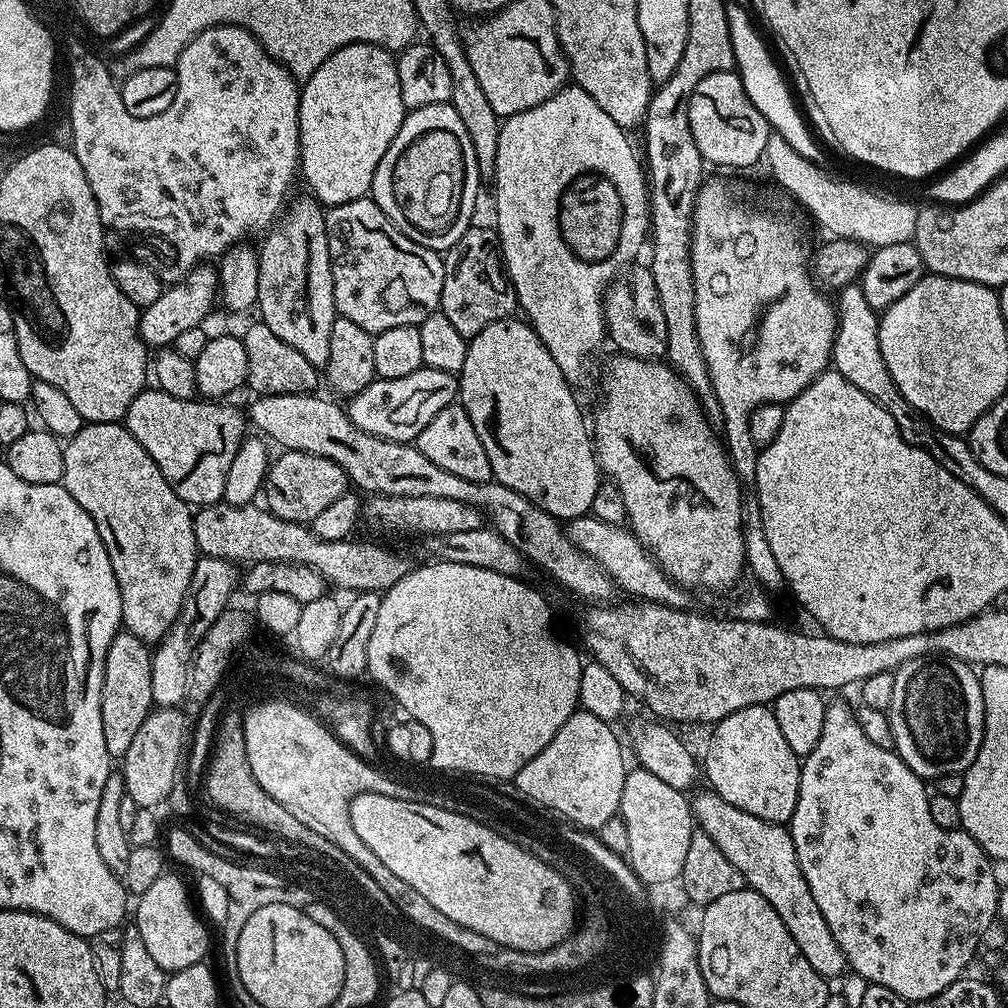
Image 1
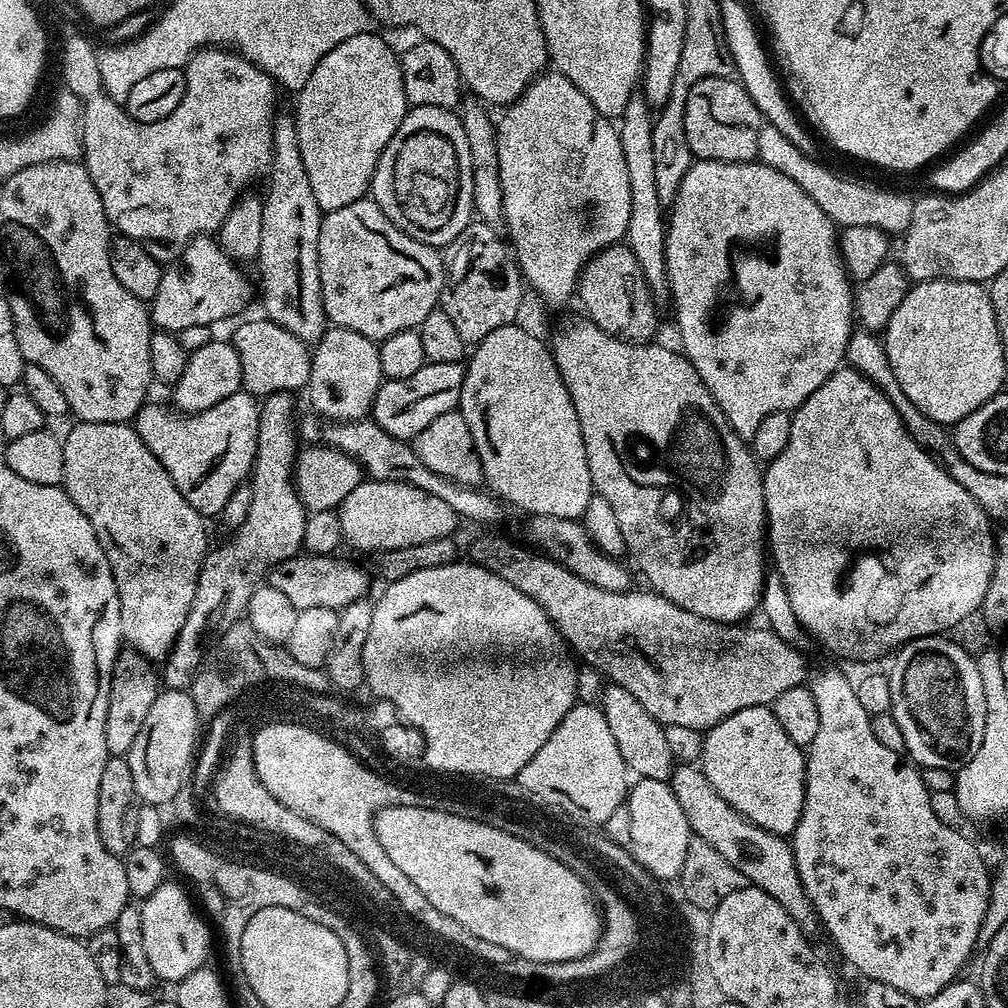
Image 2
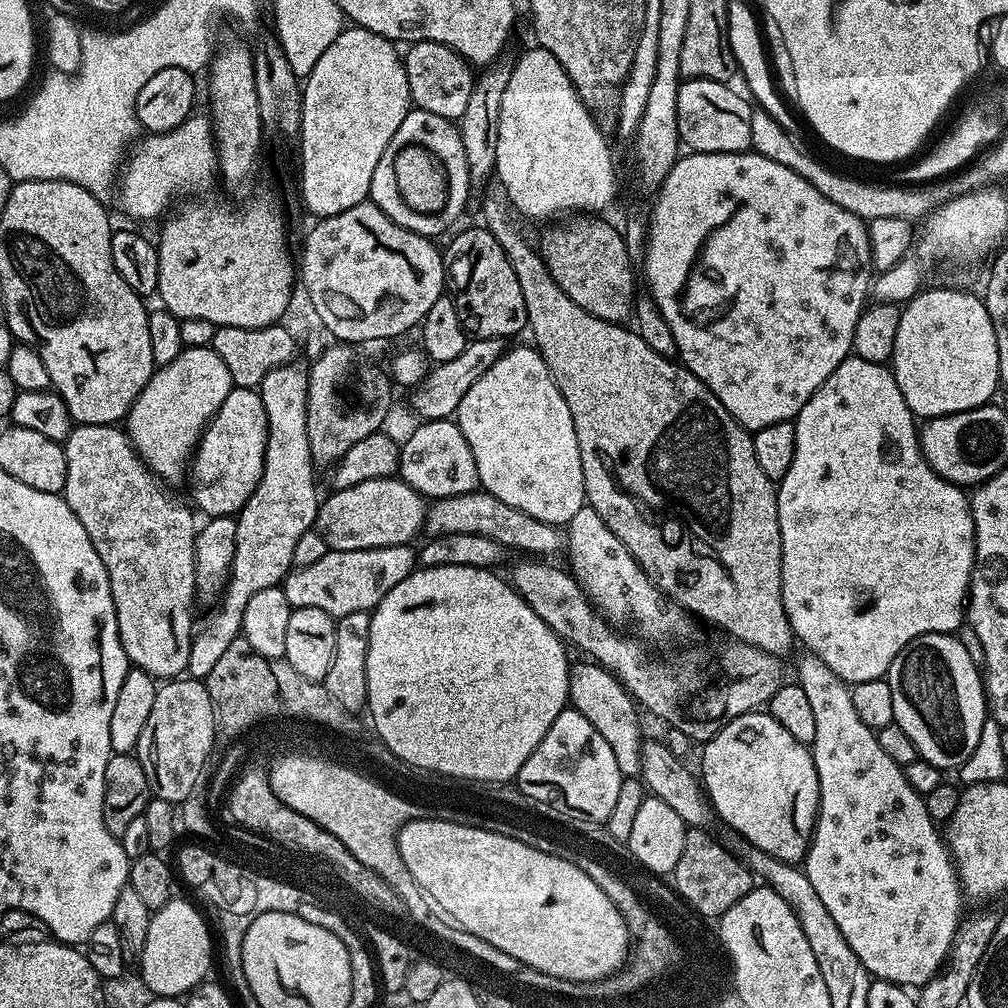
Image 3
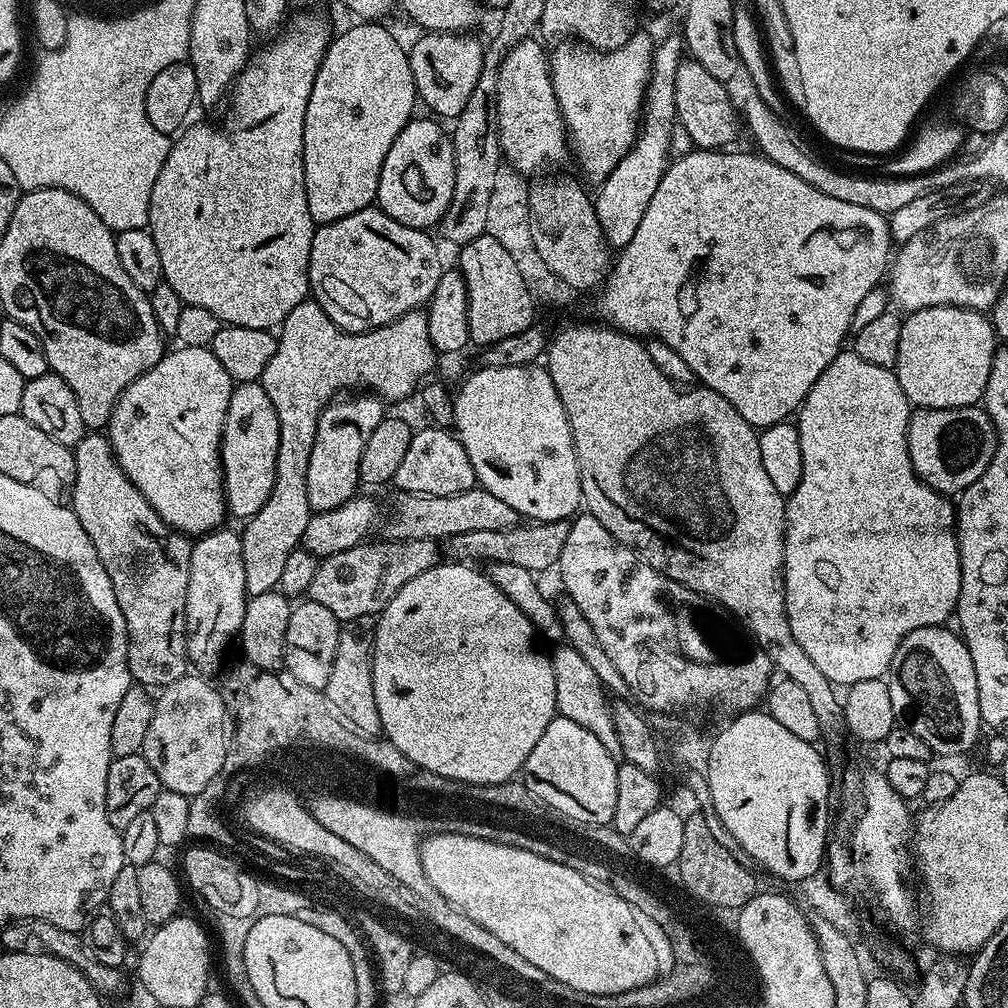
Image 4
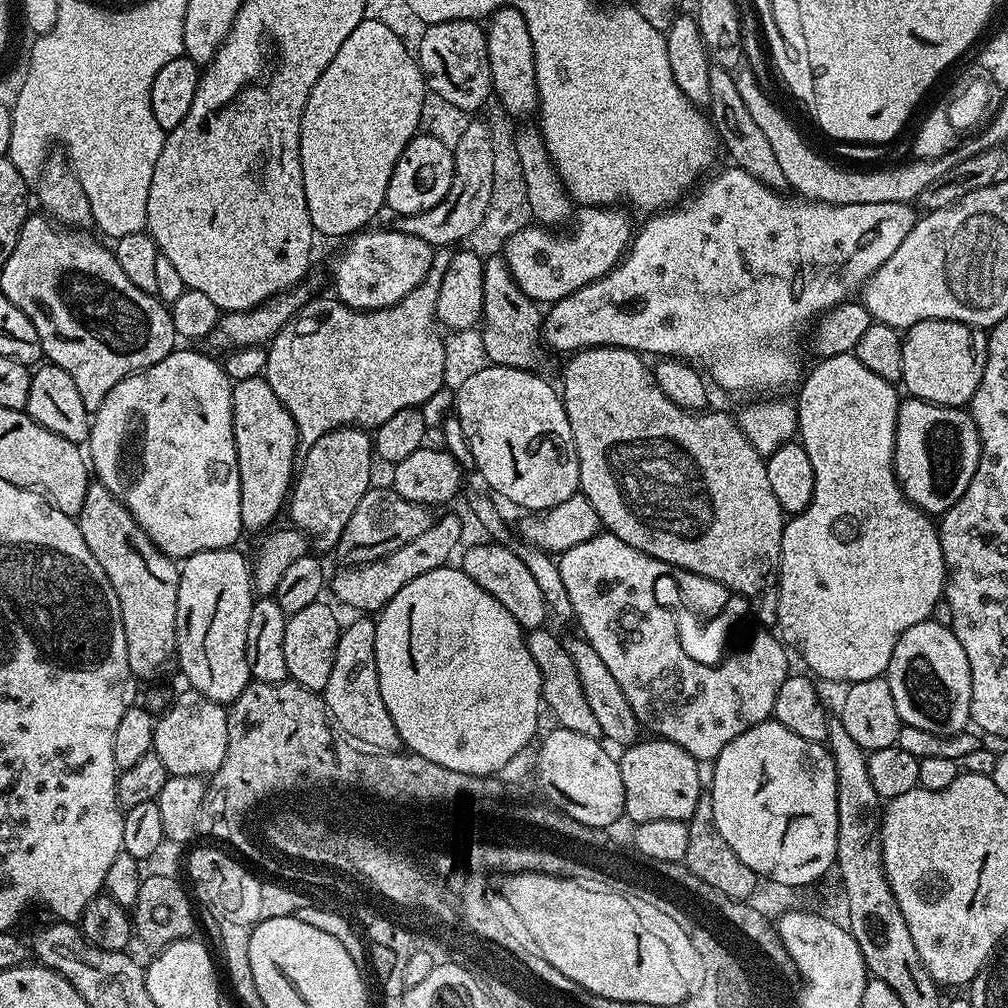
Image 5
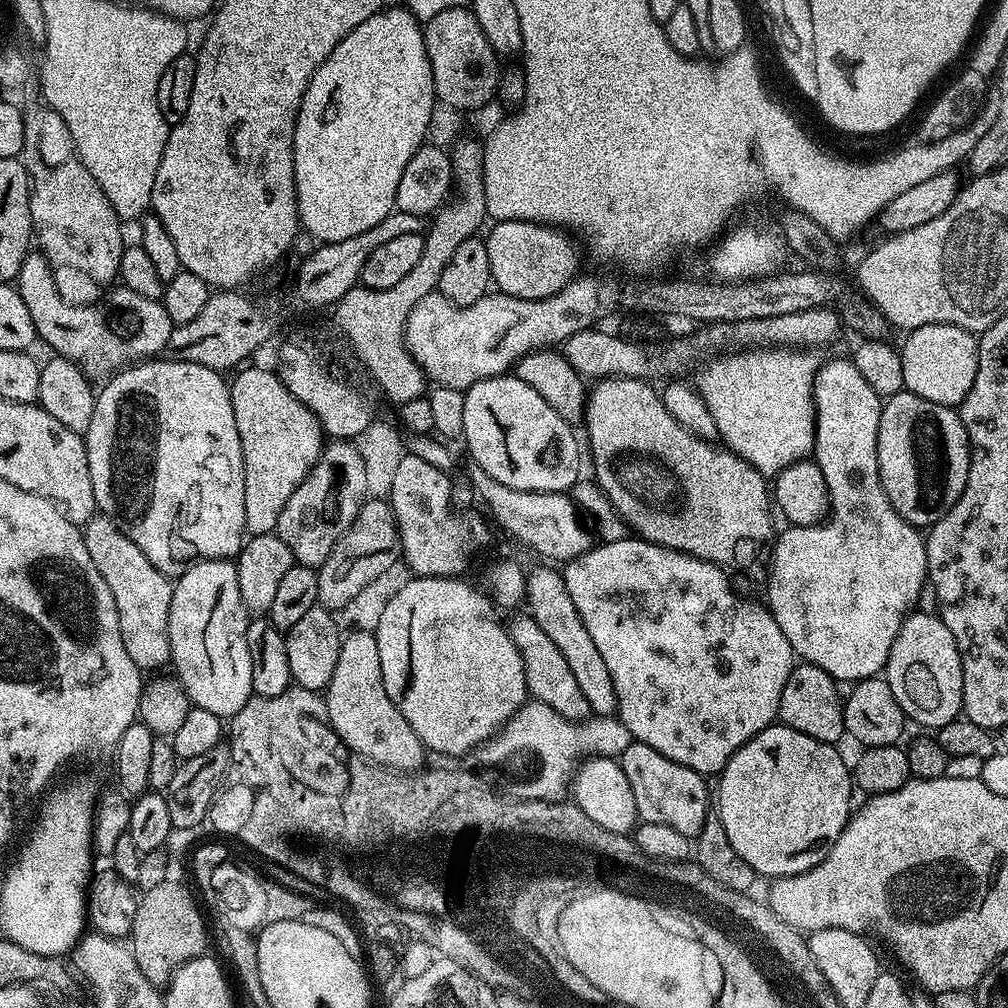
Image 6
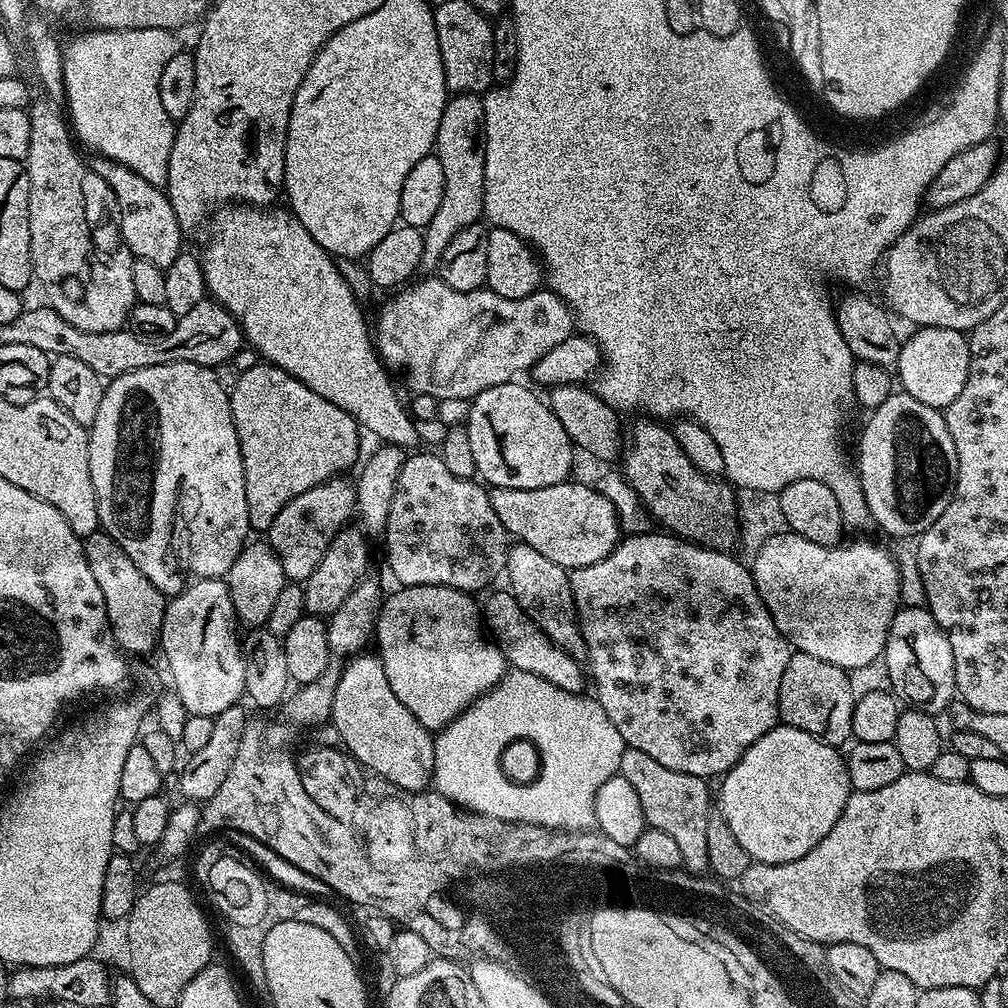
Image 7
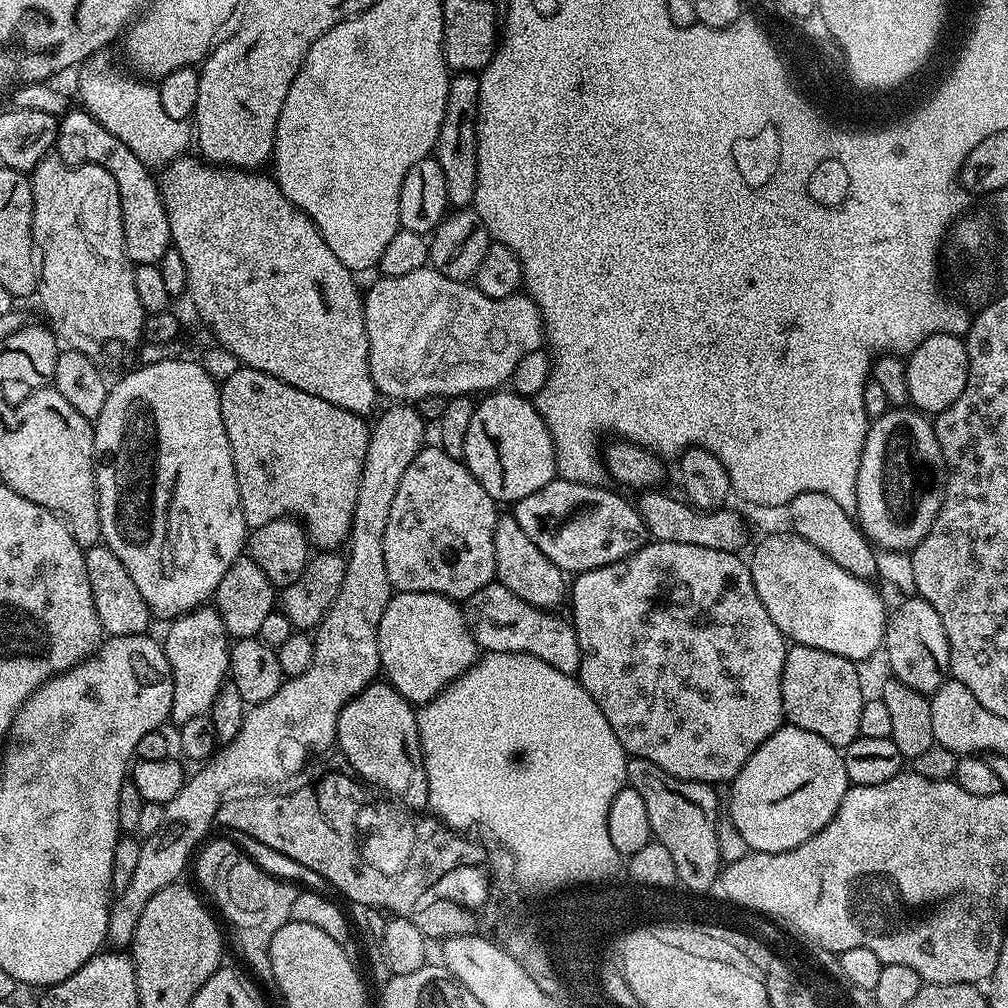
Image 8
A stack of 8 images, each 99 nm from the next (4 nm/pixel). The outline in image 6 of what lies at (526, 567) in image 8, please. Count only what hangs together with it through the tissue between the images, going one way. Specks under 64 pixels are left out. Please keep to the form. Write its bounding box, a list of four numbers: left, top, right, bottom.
[525,567,616,717]

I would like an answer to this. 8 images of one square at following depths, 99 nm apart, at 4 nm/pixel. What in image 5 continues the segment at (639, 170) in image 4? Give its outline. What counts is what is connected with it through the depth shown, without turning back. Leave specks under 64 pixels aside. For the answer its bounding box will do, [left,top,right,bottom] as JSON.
[502,206,634,302]

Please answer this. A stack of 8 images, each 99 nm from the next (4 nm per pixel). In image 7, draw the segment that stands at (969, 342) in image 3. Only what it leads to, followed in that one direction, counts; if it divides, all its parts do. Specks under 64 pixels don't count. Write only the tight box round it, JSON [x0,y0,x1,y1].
[894,327,970,409]

